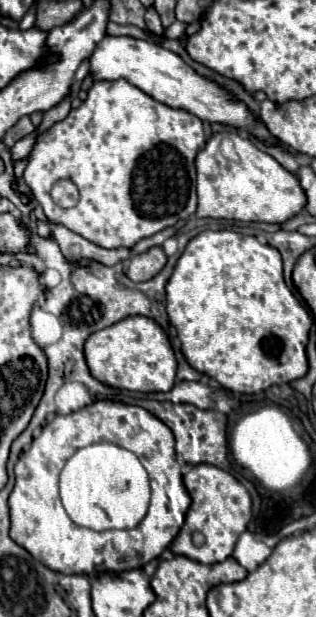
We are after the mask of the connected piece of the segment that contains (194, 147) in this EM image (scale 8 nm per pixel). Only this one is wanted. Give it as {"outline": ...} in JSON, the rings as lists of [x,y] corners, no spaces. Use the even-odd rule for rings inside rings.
{"outline":[[[98,80],[88,90],[88,98],[80,108],[70,110],[64,120],[38,136],[24,170],[24,182],[30,194],[20,194],[20,198],[28,202],[32,196],[42,206],[50,224],[62,224],[102,248],[132,248],[138,240],[154,236],[196,212],[194,158],[204,144],[206,136],[196,116],[156,102],[126,80]],[[64,178],[72,180],[80,192],[78,204],[68,210],[56,206],[50,198],[52,184]]]}

